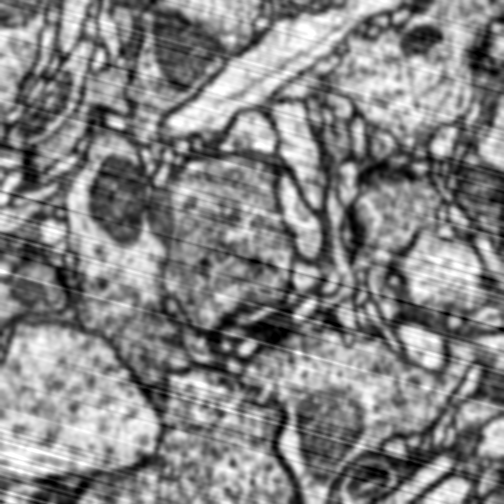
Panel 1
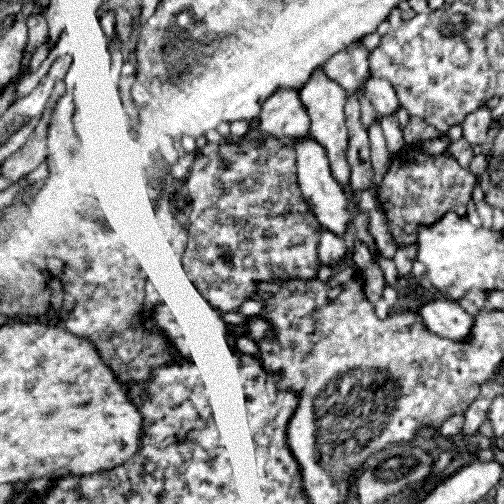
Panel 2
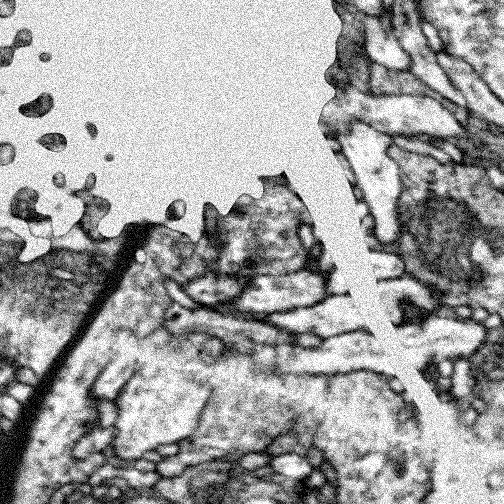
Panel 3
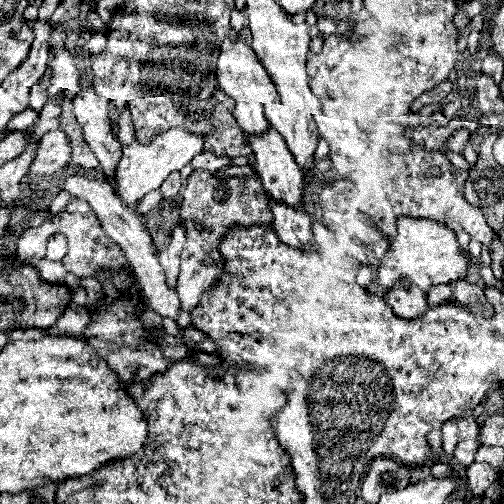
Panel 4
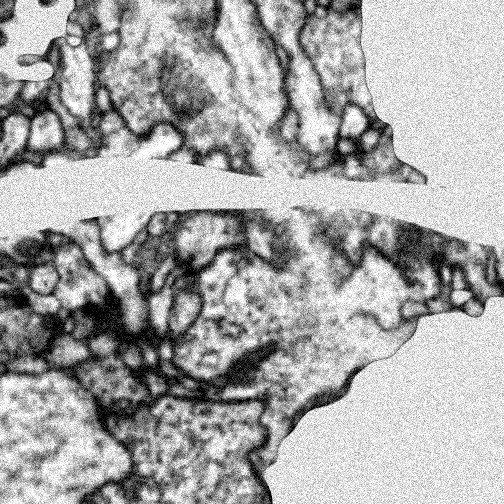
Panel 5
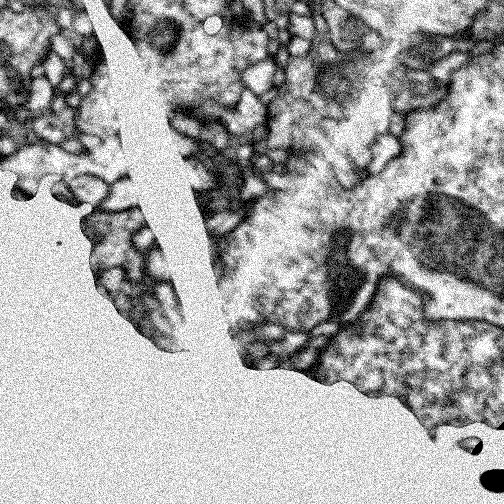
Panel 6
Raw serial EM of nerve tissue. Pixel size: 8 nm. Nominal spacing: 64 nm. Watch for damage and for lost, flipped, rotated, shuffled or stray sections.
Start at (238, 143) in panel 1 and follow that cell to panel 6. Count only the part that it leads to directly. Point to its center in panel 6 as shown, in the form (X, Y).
(90, 190)

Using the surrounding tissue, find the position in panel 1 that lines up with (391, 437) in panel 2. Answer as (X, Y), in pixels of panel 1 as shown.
(364, 451)

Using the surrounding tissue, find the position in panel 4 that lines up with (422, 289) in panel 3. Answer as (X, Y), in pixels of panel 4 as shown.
(231, 71)

